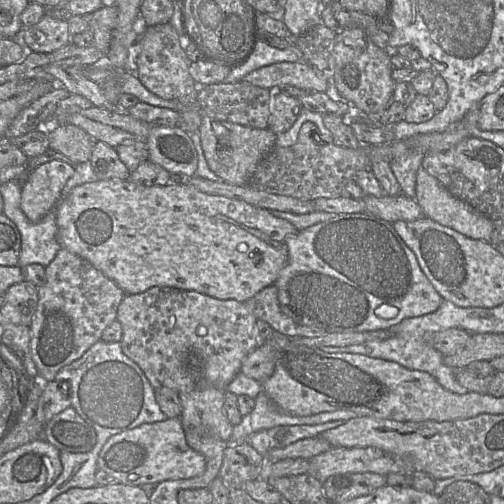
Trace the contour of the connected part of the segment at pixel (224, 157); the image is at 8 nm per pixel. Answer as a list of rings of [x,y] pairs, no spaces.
[[[203,114],[198,130],[209,168],[223,182],[235,186],[247,185],[256,167],[275,147],[277,135],[268,127],[255,129],[240,124],[218,121]]]

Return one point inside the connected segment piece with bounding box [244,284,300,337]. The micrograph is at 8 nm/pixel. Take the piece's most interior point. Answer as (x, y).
(265, 305)

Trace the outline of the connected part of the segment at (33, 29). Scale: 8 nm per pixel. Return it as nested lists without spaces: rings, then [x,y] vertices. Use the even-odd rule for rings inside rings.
[[[45,14],[35,25],[22,28],[16,38],[27,51],[50,53],[70,43],[68,20]]]

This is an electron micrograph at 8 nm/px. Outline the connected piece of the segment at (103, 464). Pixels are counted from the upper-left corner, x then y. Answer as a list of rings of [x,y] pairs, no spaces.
[[[167,418],[111,436],[99,453],[97,468],[106,472],[116,483],[130,486],[157,485],[167,480],[199,476],[206,469],[206,461],[202,454],[187,444],[180,418]]]

